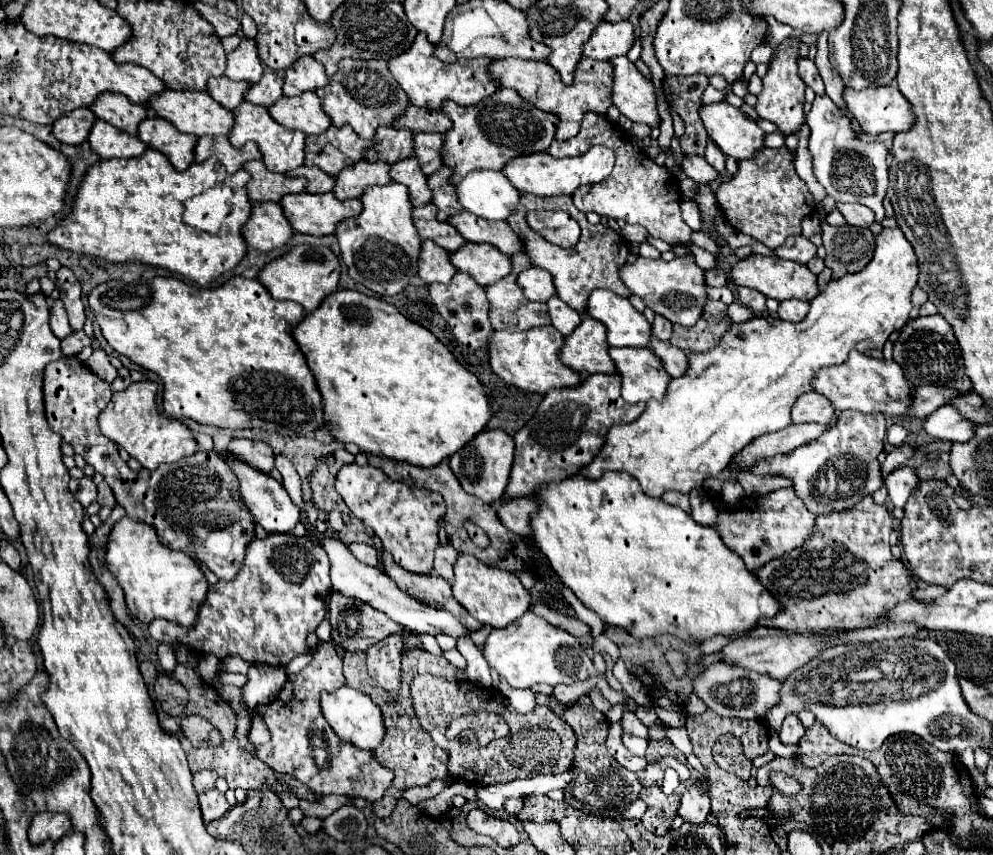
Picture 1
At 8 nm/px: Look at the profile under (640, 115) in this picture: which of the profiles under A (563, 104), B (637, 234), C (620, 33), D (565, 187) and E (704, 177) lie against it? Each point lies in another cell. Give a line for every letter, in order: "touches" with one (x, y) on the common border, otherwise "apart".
A: touches (613, 81)
B: apart
C: touches (617, 55)
D: apart
E: apart

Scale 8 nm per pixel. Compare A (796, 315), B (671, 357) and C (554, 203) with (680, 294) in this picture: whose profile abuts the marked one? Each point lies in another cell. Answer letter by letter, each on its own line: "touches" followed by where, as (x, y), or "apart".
A: apart
B: apart
C: touches (624, 282)

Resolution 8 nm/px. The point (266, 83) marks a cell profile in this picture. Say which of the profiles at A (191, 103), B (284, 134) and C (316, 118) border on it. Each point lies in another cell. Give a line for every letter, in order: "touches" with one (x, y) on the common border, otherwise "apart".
A: apart
B: touches (256, 103)
C: touches (275, 101)

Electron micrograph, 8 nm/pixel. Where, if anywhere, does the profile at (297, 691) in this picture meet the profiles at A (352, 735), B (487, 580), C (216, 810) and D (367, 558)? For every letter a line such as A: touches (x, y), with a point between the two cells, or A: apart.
A: touches (332, 727)
B: apart
C: apart
D: apart

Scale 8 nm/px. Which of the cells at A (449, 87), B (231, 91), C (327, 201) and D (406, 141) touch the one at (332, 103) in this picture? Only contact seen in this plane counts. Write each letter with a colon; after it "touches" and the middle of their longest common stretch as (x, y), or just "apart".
A: touches (397, 83)
B: apart
C: apart
D: touches (378, 128)

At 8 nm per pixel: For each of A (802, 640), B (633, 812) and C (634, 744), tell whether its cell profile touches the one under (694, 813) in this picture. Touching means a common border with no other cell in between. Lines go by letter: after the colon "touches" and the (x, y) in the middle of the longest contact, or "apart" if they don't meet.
A: apart
B: apart
C: apart

